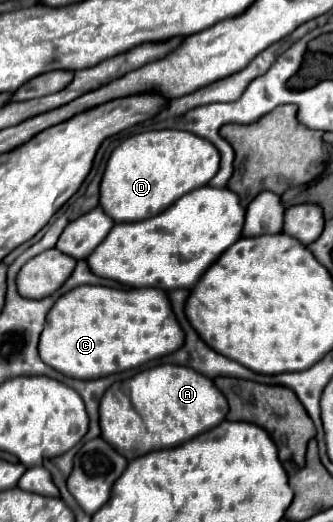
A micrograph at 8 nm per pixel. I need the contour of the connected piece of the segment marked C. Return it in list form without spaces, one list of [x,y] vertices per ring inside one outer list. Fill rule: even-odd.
[[[81,285],[61,295],[47,313],[39,353],[43,363],[75,379],[97,379],[175,353],[185,341],[163,289]]]

